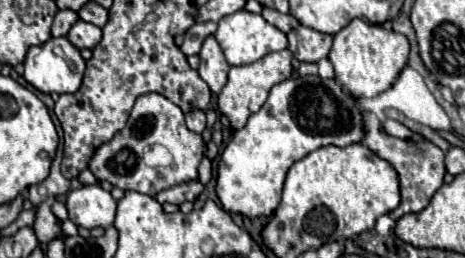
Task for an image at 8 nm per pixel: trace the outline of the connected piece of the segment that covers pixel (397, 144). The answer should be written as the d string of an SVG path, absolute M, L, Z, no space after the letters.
M362 111L364 115L364 125L366 125L366 139L364 139L364 145L374 153L378 155L380 159L388 161L396 173L398 173L398 181L400 181L400 195L402 195L402 201L400 205L390 213L390 217L394 221L398 221L402 215L408 215L408 213L420 213L428 203L430 199L434 197L434 193L440 189L440 185L444 183L444 175L446 175L446 167L444 167L444 151L440 147L436 147L434 143L430 141L412 141L412 139L396 139L396 137L390 137L386 135L382 129L380 129L380 121L378 117L372 113L372 111Z

